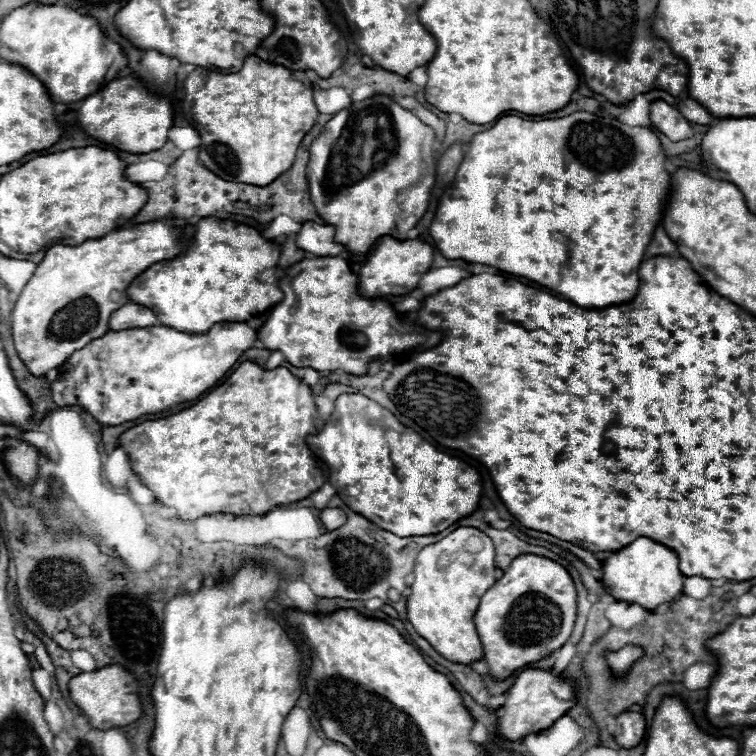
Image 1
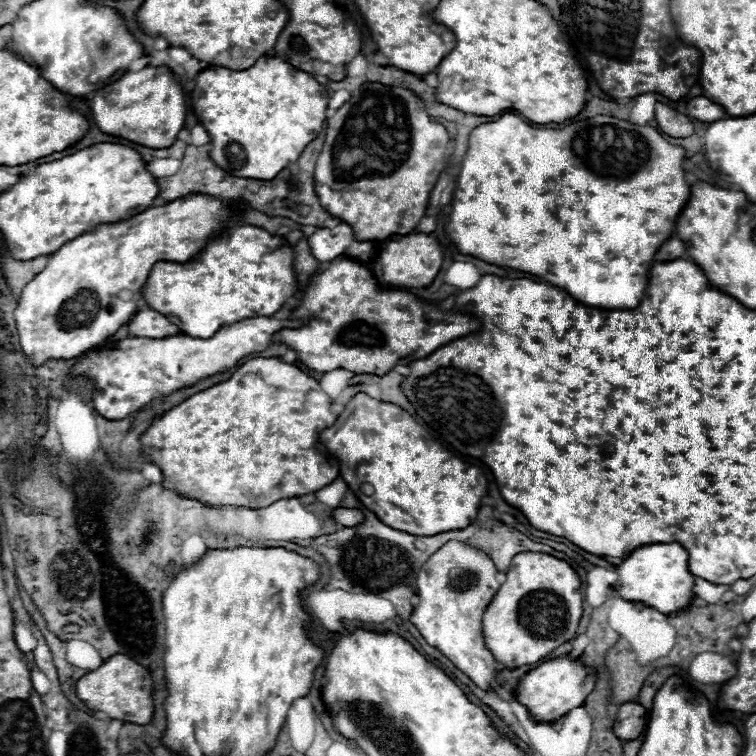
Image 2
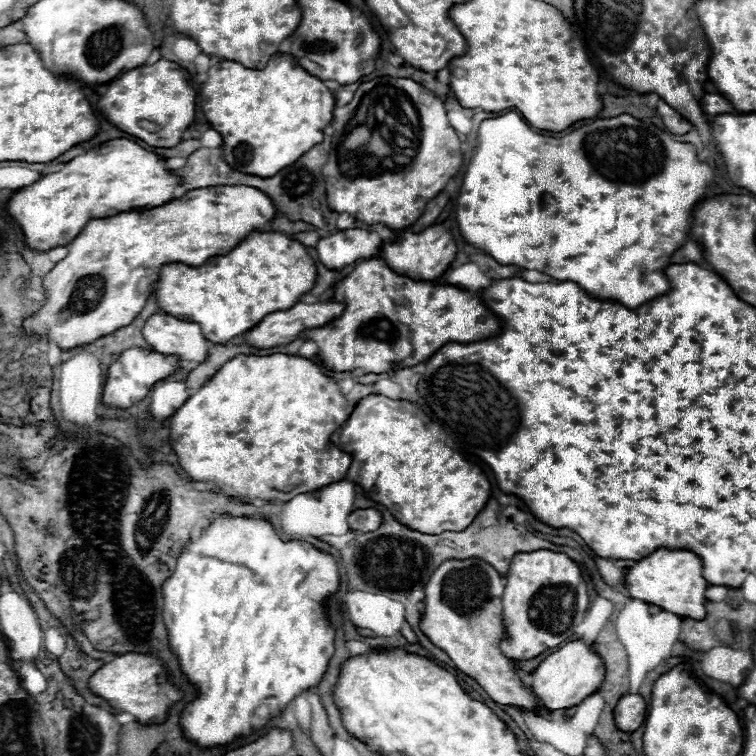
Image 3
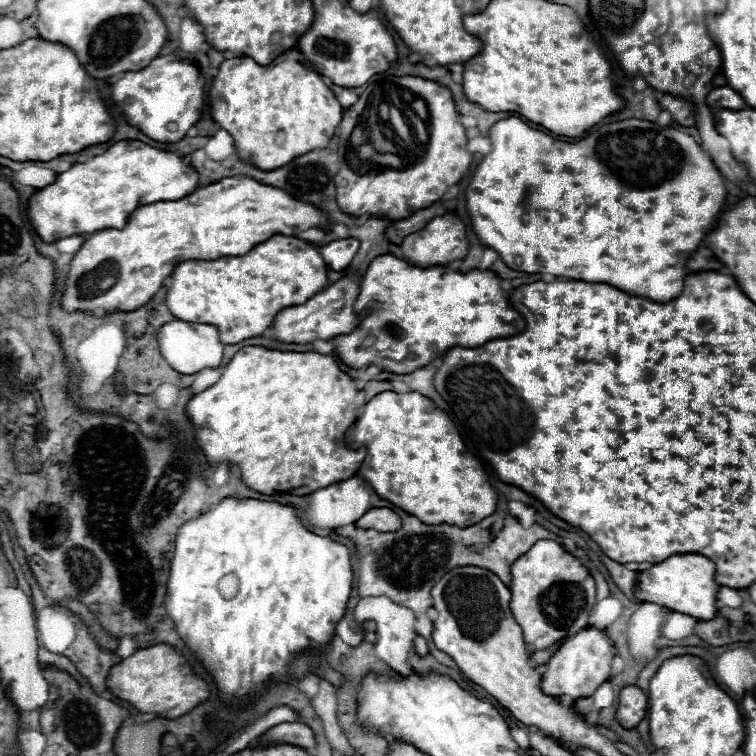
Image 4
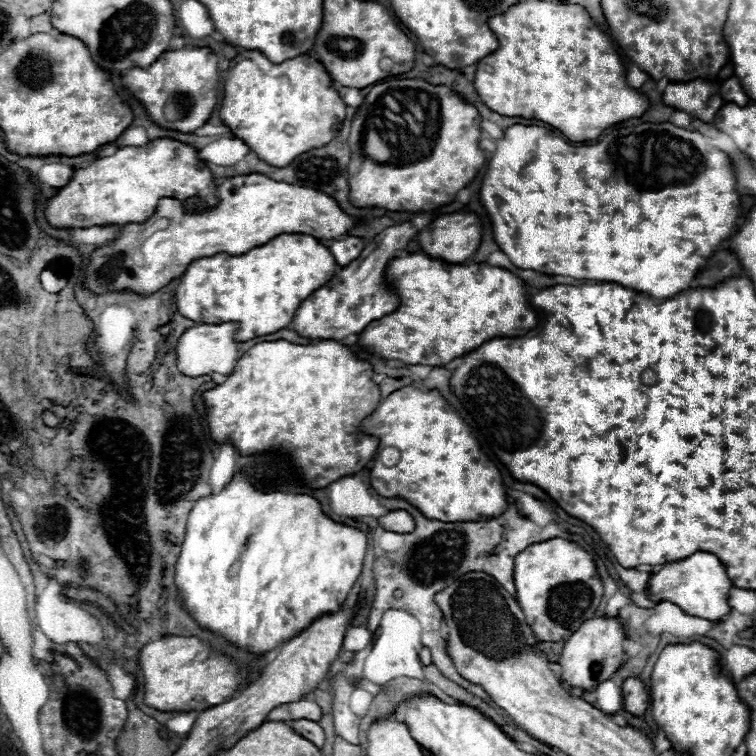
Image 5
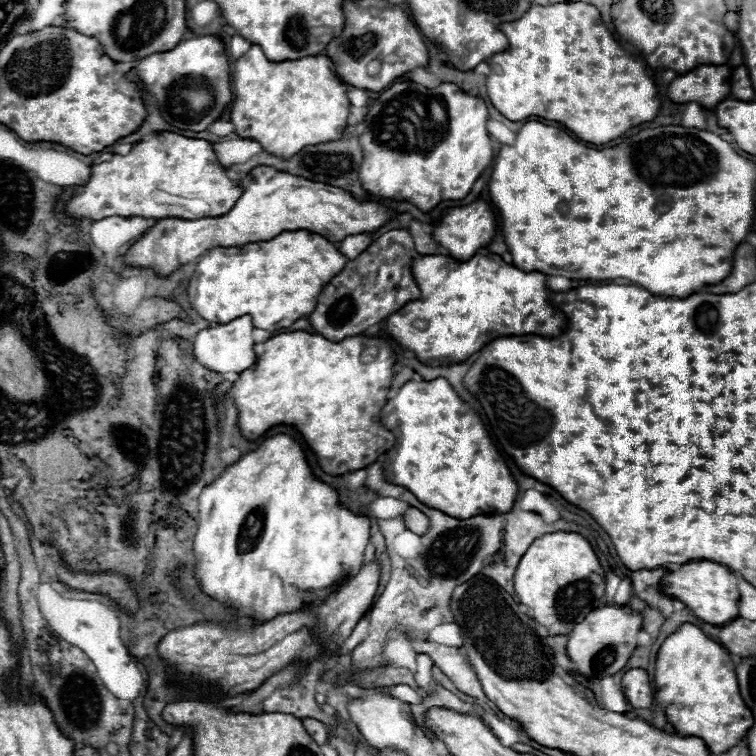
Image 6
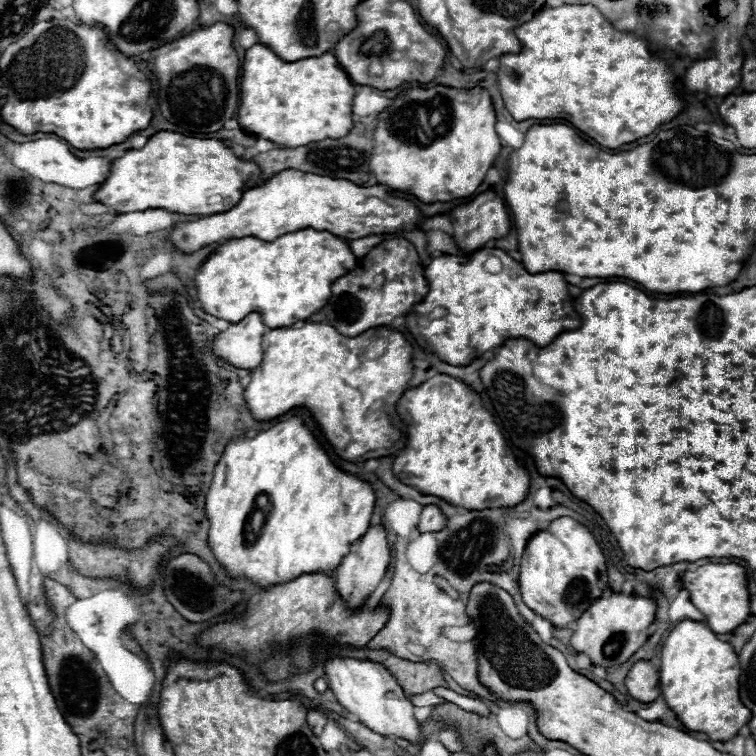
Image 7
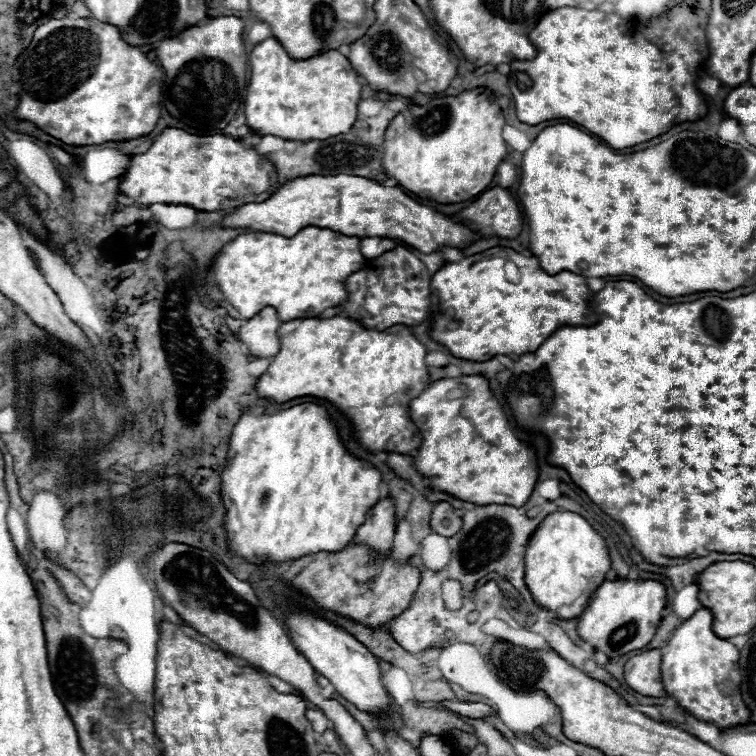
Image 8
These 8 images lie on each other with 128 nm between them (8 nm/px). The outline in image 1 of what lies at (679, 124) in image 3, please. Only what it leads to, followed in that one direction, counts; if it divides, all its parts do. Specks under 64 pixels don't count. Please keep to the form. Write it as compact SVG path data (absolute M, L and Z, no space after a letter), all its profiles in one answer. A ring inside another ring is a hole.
M656 100L650 104L650 124L672 142L686 140L692 136L690 122L664 100Z

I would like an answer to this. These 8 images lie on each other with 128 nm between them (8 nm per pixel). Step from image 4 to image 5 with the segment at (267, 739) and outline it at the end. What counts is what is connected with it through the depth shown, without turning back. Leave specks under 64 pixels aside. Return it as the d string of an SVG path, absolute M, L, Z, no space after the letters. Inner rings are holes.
M292 720L292 728L296 728L296 732L300 732L300 736L304 736L306 740L312 740L312 744L316 744L318 748L322 748L324 744L324 730L320 728L318 722L312 720Z

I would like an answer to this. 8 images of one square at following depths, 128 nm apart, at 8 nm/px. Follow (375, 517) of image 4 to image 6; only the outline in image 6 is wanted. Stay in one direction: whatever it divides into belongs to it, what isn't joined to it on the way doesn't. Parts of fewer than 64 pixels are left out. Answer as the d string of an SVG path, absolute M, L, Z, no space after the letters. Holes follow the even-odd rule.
M408 508L408 512L404 512L404 524L414 534L424 534L428 530L428 518L416 508Z

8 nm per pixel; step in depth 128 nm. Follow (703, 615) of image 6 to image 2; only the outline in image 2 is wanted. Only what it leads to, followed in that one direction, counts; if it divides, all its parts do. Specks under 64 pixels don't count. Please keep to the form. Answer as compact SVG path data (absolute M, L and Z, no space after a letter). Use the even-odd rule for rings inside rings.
M646 544L628 554L616 566L618 582L616 592L624 600L640 600L642 604L652 604L660 612L678 612L690 606L694 598L694 576L688 572L688 552L680 544Z

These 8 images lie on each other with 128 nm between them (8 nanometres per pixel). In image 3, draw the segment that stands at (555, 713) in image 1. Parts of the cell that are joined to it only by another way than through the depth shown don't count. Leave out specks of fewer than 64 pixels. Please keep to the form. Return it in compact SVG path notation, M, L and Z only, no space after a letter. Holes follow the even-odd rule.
M574 640L574 642L568 642L564 648L560 648L558 652L552 652L540 662L540 666L532 672L530 688L546 710L572 708L600 688L604 674L606 674L604 662L594 652L594 648L586 644L584 640Z

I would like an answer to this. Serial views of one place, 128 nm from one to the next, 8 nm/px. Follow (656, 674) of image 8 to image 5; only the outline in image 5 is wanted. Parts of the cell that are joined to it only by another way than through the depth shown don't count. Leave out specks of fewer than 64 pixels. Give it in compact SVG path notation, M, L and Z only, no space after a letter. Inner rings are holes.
M638 678L624 680L622 696L624 696L624 710L630 712L632 716L642 716L650 704L650 694L644 688L642 680L638 680Z

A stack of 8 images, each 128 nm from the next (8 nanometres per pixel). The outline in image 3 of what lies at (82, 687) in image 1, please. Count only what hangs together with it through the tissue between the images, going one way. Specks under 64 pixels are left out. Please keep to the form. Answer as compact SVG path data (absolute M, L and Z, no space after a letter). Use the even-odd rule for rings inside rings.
M128 652L124 656L118 656L116 660L104 664L104 668L100 668L100 672L94 672L90 676L88 688L96 696L104 698L112 708L136 716L136 720L140 724L164 722L168 708L174 702L182 700L182 696L184 696L182 690L174 688L172 682L168 682L166 670L156 656L144 656L144 654L134 654L134 652Z

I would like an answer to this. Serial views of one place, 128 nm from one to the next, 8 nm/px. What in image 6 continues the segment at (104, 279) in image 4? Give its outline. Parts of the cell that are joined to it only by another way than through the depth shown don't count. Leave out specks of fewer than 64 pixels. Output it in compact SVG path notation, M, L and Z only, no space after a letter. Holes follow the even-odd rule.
M258 166L248 172L240 180L240 188L240 198L232 210L222 216L200 220L160 218L148 232L142 234L140 240L128 248L124 262L134 268L152 268L158 276L166 278L180 266L200 258L210 248L240 248L250 242L266 242L284 230L308 230L324 236L330 242L340 242L344 236L356 232L372 232L392 218L392 212L372 200L360 202L340 188L278 172L270 166Z

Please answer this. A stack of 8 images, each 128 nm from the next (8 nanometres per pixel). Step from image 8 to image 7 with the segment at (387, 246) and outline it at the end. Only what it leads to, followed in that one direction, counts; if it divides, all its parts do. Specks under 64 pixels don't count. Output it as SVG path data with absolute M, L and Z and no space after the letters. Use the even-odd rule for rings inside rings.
M372 234L372 236L364 236L364 238L358 238L358 240L348 240L348 246L352 250L352 254L356 258L362 258L366 256L376 244L380 244L384 238L378 236L378 234Z

